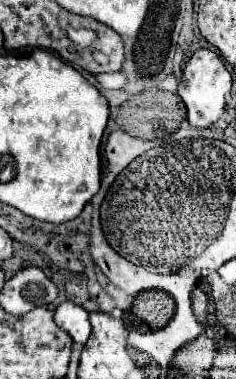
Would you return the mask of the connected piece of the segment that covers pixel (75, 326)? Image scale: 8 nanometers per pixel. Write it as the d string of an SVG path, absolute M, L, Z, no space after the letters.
M64 301L56 307L54 319L58 327L70 333L74 343L84 345L86 339L90 337L90 321L88 321L88 311L72 301Z

